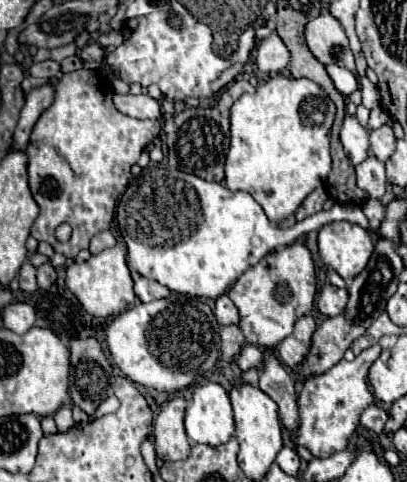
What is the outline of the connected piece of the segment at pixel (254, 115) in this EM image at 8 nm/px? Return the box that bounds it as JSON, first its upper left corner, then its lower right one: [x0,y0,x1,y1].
[225,74,335,222]

